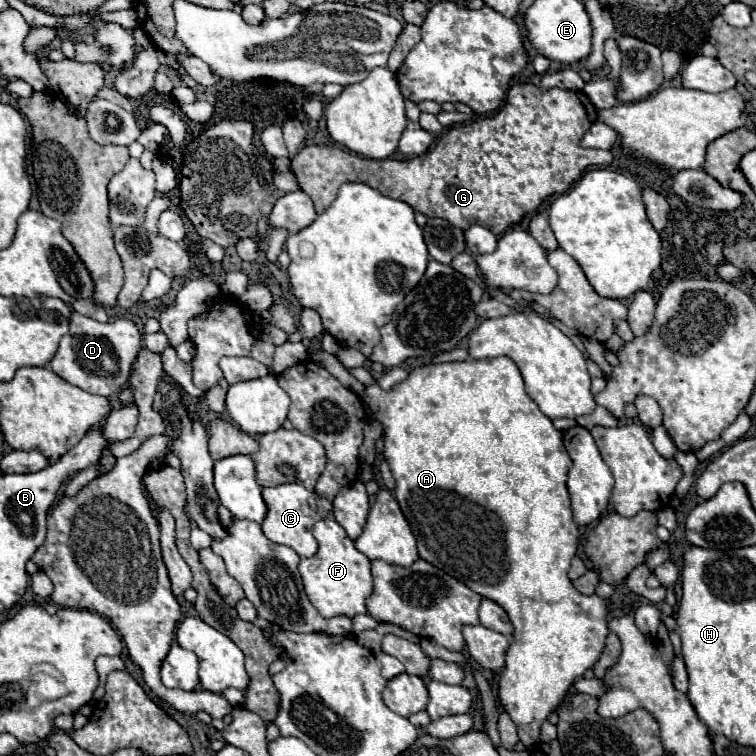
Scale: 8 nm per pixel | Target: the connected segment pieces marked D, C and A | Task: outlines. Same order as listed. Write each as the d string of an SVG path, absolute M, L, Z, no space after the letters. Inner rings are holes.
M74 311L70 317L70 331L62 337L58 351L50 361L50 367L64 381L88 393L108 397L126 385L132 363L136 361L140 349L142 349L142 333L132 321L114 319L110 323L98 323Z
M286 483L278 487L268 487L262 489L262 497L268 505L266 519L262 521L262 531L264 535L280 545L292 547L300 557L312 557L318 551L318 543L312 535L312 525L332 511L332 501L318 497L316 493L304 489L300 483Z
M494 357L494 359L468 359L468 361L454 361L454 363L434 363L434 365L422 365L410 371L410 375L394 385L392 389L382 389L378 385L366 387L366 391L360 395L366 414L370 419L376 419L384 427L384 457L392 469L392 475L396 479L394 495L402 507L404 517L408 519L412 533L418 541L418 553L428 563L442 567L446 573L454 573L454 577L462 583L466 583L472 591L480 593L486 599L496 601L510 617L514 625L514 643L506 651L506 665L500 677L500 703L504 711L510 715L514 725L518 727L520 741L532 749L540 743L540 727L548 719L550 713L556 711L556 707L562 703L566 691L574 683L576 677L582 677L586 669L594 667L594 663L600 659L600 653L604 649L606 637L610 633L608 629L608 605L610 601L600 595L582 595L574 589L572 581L568 579L570 559L576 553L578 547L578 527L572 519L570 509L570 495L566 487L568 469L572 465L572 459L568 457L562 433L552 425L552 421L538 409L538 405L526 395L524 381L520 375L520 369L516 363L508 357Z

